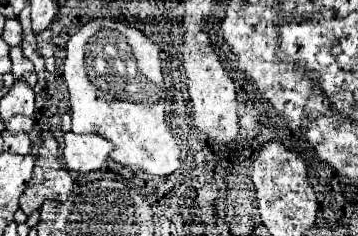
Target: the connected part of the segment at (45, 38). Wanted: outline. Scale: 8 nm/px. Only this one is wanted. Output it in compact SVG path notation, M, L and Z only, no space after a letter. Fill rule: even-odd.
M45 29L43 33L39 33L39 35L37 35L39 51L41 51L41 55L43 55L45 69L47 69L49 73L53 73L53 71L55 71L55 56L51 37L52 32L50 29Z

